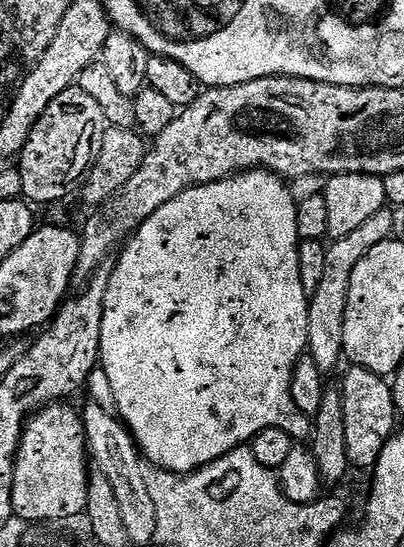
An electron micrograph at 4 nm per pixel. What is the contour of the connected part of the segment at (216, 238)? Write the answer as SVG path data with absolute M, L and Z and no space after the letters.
M262 170L240 172L237 176L226 176L212 184L185 190L158 208L126 241L125 247L118 253L119 261L111 268L109 286L105 290L99 362L101 376L103 372L107 388L115 399L114 411L127 425L132 441L148 465L180 474L195 472L209 462L229 454L234 448L244 447L266 428L285 430L285 434L289 434L296 442L306 441L310 437L312 417L301 414L291 398L291 371L307 352L309 326L309 294L301 286L301 272L297 266L300 243L297 234L297 203L290 196L288 185L272 172Z

